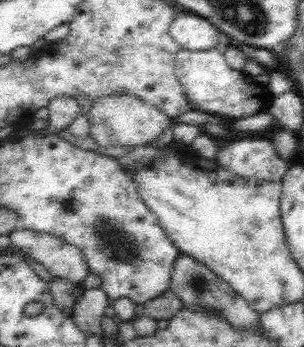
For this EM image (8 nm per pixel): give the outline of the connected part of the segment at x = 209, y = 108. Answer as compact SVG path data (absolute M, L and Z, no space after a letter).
M216 47L197 51L181 48L175 59L176 77L195 110L228 116L229 121L252 116L258 112L269 112L273 100L272 93L244 71L229 67L223 53Z

